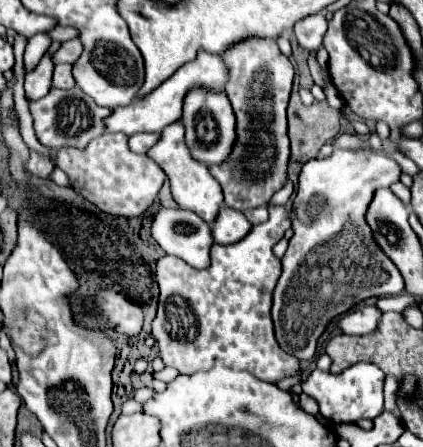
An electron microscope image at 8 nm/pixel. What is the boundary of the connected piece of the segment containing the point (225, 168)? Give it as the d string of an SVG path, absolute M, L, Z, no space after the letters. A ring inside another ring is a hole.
M247 39L247 43L239 43L239 47L225 51L221 59L229 73L225 93L237 117L237 139L229 157L219 165L211 165L209 171L223 189L225 205L237 211L247 211L267 205L273 193L287 181L289 139L285 109L293 85L293 65L271 39ZM251 129L261 129L263 139L253 143Z

